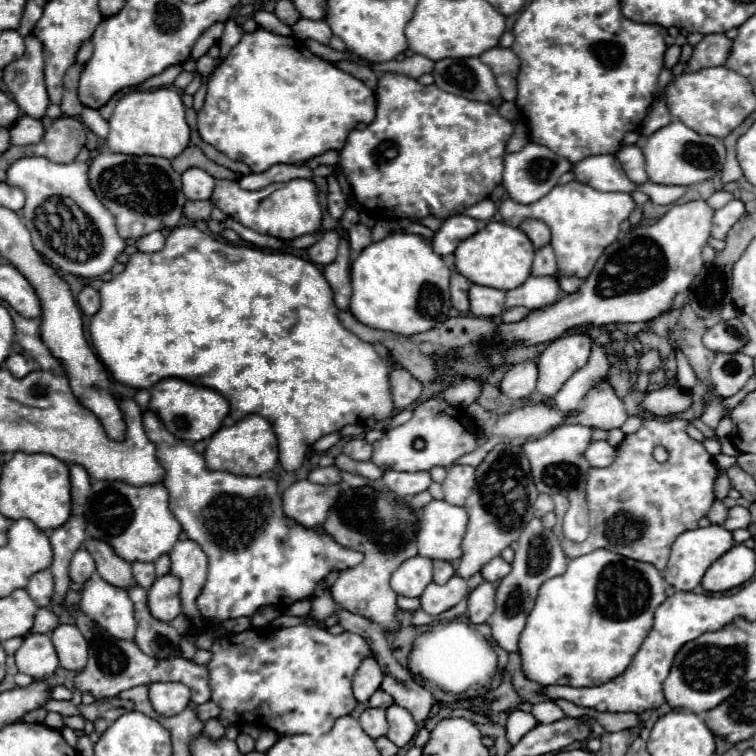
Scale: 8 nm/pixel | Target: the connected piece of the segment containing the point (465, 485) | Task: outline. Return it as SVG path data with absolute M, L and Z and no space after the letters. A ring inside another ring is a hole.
M454 464L452 468L448 468L448 476L442 484L444 500L448 504L464 506L468 494L472 492L472 486L476 484L474 472L476 470L472 466L460 466L460 464Z

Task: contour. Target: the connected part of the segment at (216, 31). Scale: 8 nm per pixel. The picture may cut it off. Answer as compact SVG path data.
M222 22L210 26L210 28L196 40L196 46L192 48L192 58L200 58L200 56L204 56L204 54L208 52L208 48L214 46L214 44L220 40L222 30L224 30L224 24L222 24Z

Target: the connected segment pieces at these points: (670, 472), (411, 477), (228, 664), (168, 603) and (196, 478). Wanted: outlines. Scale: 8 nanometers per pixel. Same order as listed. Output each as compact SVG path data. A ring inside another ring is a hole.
M646 418L642 428L628 434L618 446L618 454L608 468L590 468L586 500L590 510L590 536L582 542L568 542L562 534L562 518L568 510L568 498L562 494L554 496L556 526L554 534L560 538L562 550L568 558L578 558L596 548L606 548L632 560L654 564L660 572L668 564L670 546L686 530L698 528L698 520L706 516L714 502L714 480L718 468L704 444L692 440L686 434L688 422L682 418L656 420ZM654 446L666 446L670 460L658 464L652 458Z
M386 470L384 472L384 484L388 490L392 490L396 496L416 496L432 484L432 478L428 472L396 472L396 470Z
M314 624L276 628L268 632L244 630L216 638L208 662L212 700L220 706L218 720L224 728L260 724L284 734L326 734L336 718L356 708L352 676L360 662L370 656L368 642L352 632L330 634Z
M166 574L162 578L156 578L152 588L148 590L148 608L152 610L154 618L170 622L182 612L178 590L180 590L180 580L176 576Z
M144 412L144 430L146 436L156 444L158 462L166 470L162 484L170 494L172 514L182 524L186 536L198 542L204 554L208 556L208 580L196 600L204 616L216 622L224 622L240 616L254 616L262 606L288 608L298 600L312 598L316 586L332 570L348 570L364 560L364 554L340 546L328 532L316 532L314 528L292 522L292 518L284 514L282 494L278 492L278 482L274 478L244 478L230 472L208 470L204 456L194 452L192 446L180 442L174 434L170 434L160 422L160 418L156 418L156 414L152 412Z

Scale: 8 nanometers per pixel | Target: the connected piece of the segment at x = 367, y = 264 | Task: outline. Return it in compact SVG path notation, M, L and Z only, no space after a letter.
M394 232L364 248L352 262L350 312L370 328L394 334L420 334L448 318L450 270L432 250L432 244L416 234Z

